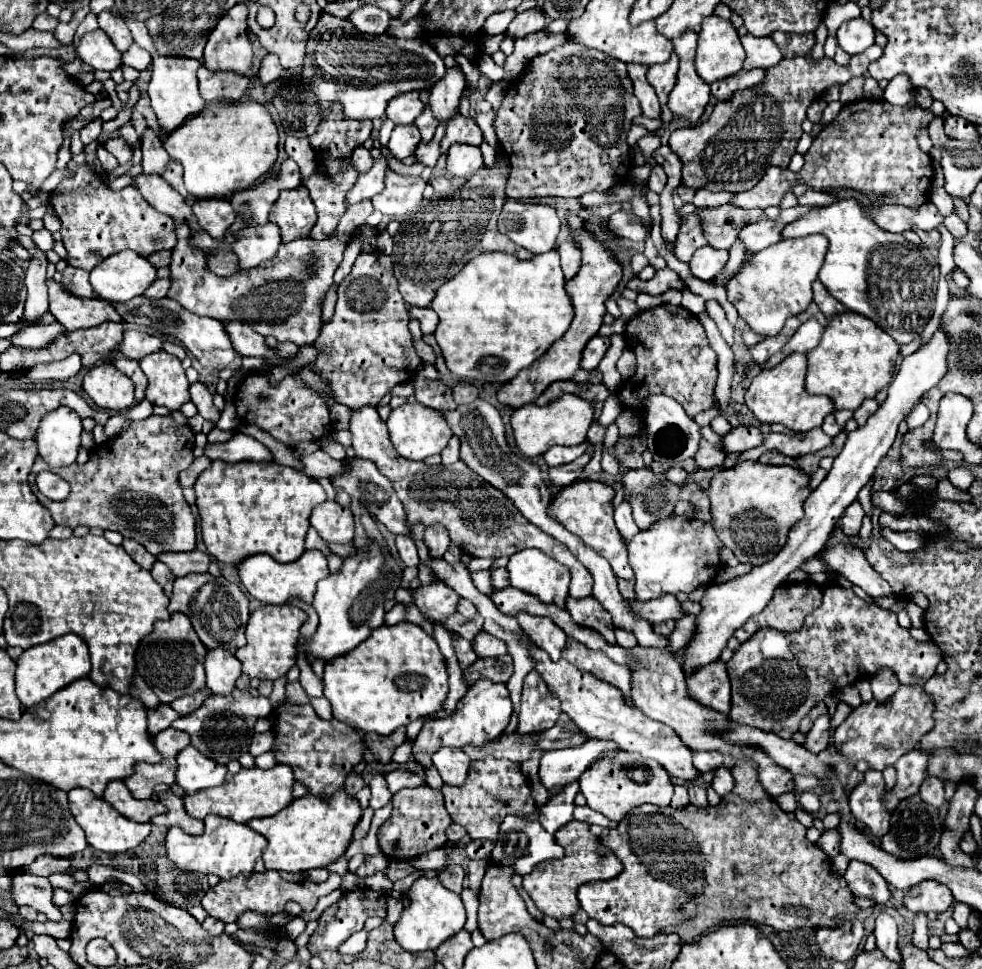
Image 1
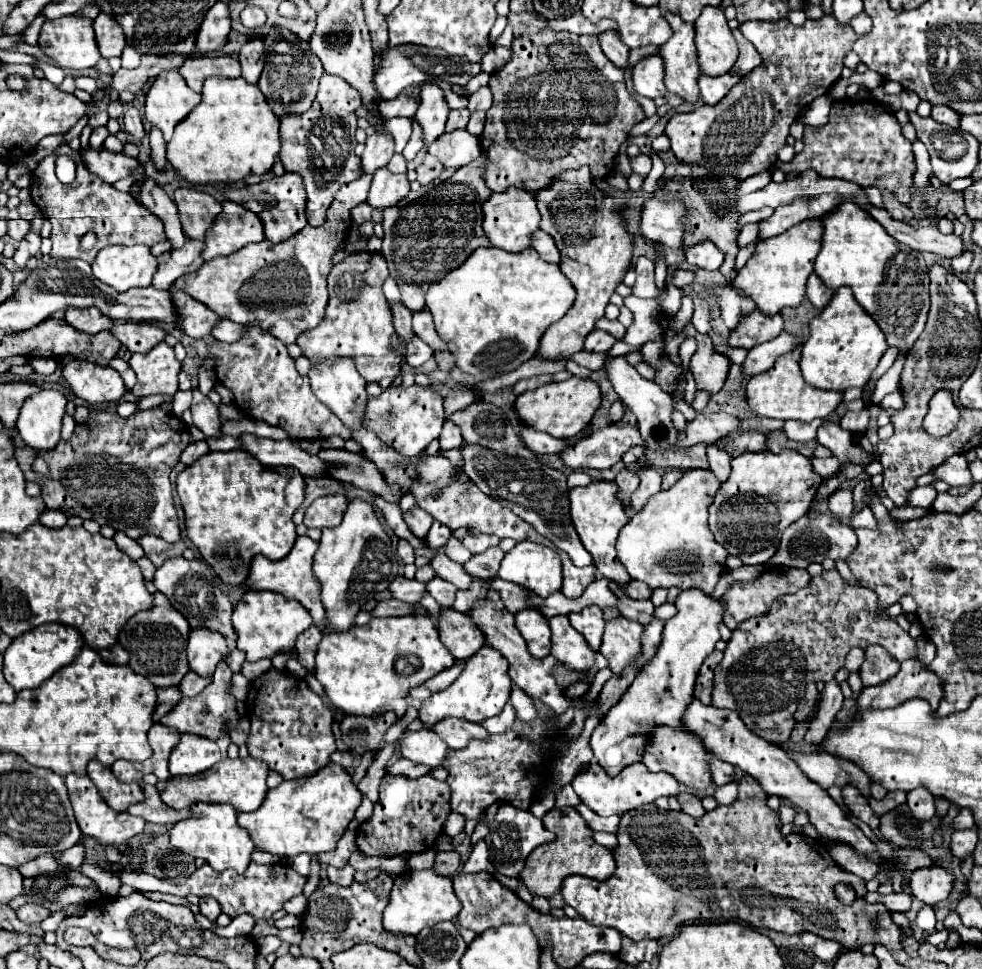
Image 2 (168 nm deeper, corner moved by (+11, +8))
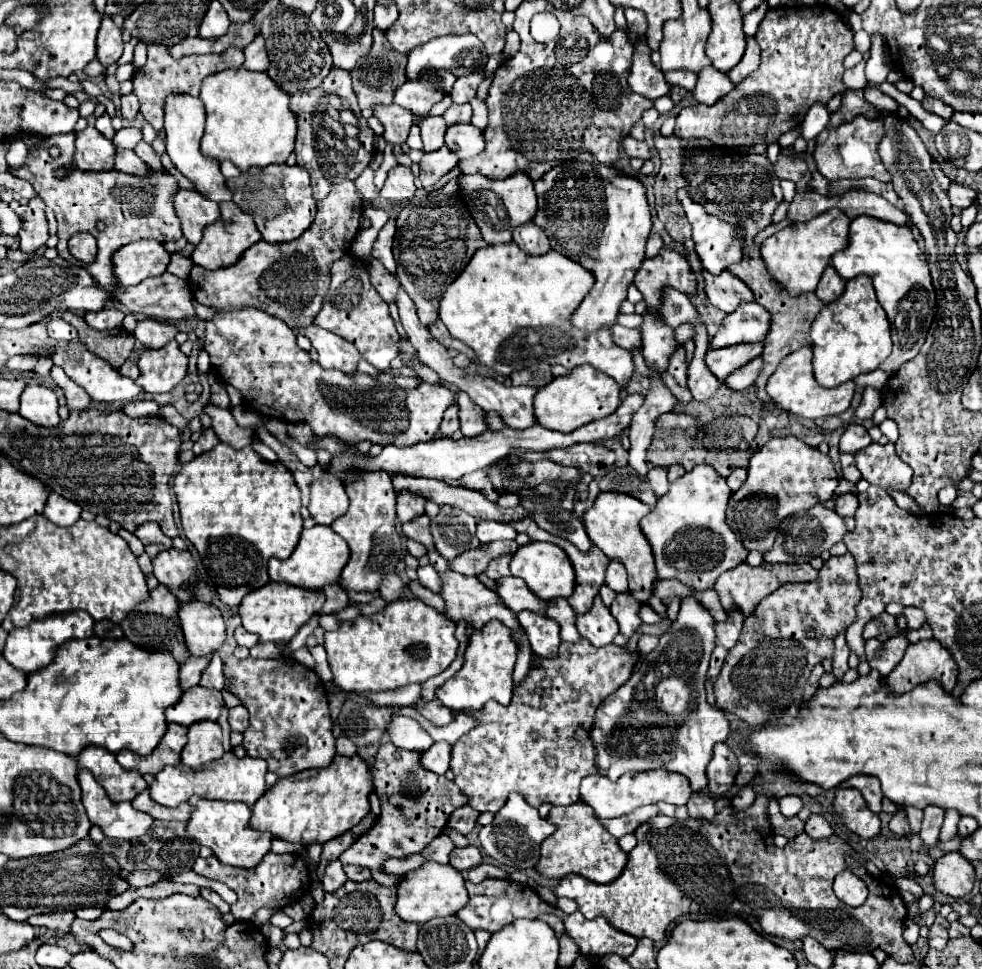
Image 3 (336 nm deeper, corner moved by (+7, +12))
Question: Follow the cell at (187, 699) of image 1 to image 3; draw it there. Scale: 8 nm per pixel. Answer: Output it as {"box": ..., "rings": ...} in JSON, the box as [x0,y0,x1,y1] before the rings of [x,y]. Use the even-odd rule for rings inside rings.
{"box":[201,653,223,691],"rings":[[[213,653],[213,659],[209,663],[209,669],[203,671],[201,675],[201,683],[203,687],[213,687],[217,691],[223,689],[223,665],[221,665],[221,657],[217,653]]]}

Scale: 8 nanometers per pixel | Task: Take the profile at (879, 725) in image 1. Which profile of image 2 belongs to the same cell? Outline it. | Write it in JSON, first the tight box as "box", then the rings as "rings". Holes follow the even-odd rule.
{"box":[857,661,943,711],"rings":[[[903,661],[901,669],[889,681],[865,687],[857,697],[857,711],[865,711],[871,707],[899,707],[907,699],[927,699],[931,703],[931,711],[939,707],[939,699],[943,697],[939,677],[929,671],[921,661]]]}

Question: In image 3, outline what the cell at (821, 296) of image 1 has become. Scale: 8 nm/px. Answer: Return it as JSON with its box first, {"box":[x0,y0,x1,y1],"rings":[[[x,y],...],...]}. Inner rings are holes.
{"box":[815,265,845,303],"rings":[[[829,265],[825,271],[823,271],[823,277],[815,289],[815,295],[823,301],[823,303],[831,303],[835,301],[841,293],[845,291],[845,281],[843,277],[839,277],[835,273],[835,269]]]}

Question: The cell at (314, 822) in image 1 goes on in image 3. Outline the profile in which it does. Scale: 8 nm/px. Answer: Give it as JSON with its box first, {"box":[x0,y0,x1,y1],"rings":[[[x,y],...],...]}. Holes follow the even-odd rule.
{"box":[251,755,373,843],"rings":[[[337,755],[325,769],[307,769],[303,773],[283,777],[269,787],[251,807],[251,827],[257,831],[269,831],[291,843],[327,843],[369,815],[369,795],[373,791],[373,777],[365,759],[359,755]]]}

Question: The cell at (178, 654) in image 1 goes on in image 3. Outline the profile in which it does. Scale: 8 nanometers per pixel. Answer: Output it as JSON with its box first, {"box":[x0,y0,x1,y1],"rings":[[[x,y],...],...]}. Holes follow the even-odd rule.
{"box":[119,585,189,663],"rings":[[[159,585],[149,593],[149,599],[139,603],[119,625],[125,637],[135,645],[141,645],[143,649],[149,651],[169,651],[179,663],[183,663],[189,657],[189,651],[185,647],[185,637],[179,625],[177,609],[179,609],[179,601],[175,599],[175,595],[165,585]]]}

